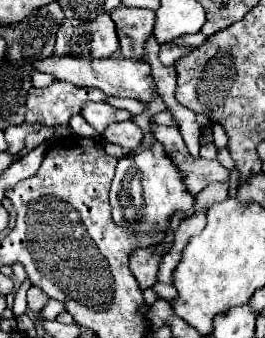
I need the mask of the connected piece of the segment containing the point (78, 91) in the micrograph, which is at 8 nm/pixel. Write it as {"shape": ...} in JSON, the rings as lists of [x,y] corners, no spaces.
{"shape":[[[53,81],[43,89],[33,87],[25,101],[25,123],[41,123],[47,127],[65,125],[73,115],[79,113],[83,103],[89,101],[105,101],[105,93],[65,81]]]}

